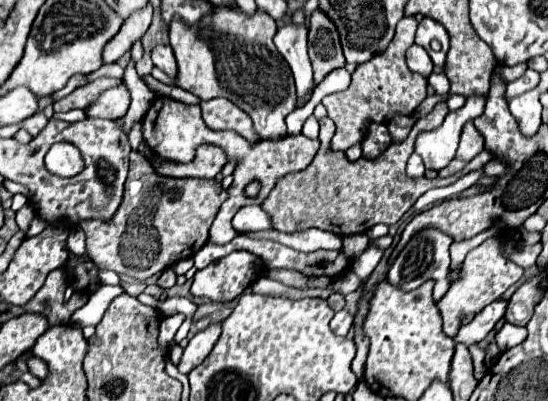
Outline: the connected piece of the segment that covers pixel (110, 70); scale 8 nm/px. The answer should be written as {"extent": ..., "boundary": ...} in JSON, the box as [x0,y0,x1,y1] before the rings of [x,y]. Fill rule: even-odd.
{"extent":[86,64,124,82],"boundary":[[[104,64],[98,72],[92,72],[92,74],[88,74],[86,76],[86,80],[88,82],[92,82],[92,80],[96,80],[96,78],[102,78],[102,76],[112,76],[112,78],[122,78],[122,74],[124,74],[124,68],[122,66],[118,66],[118,64]]]}

